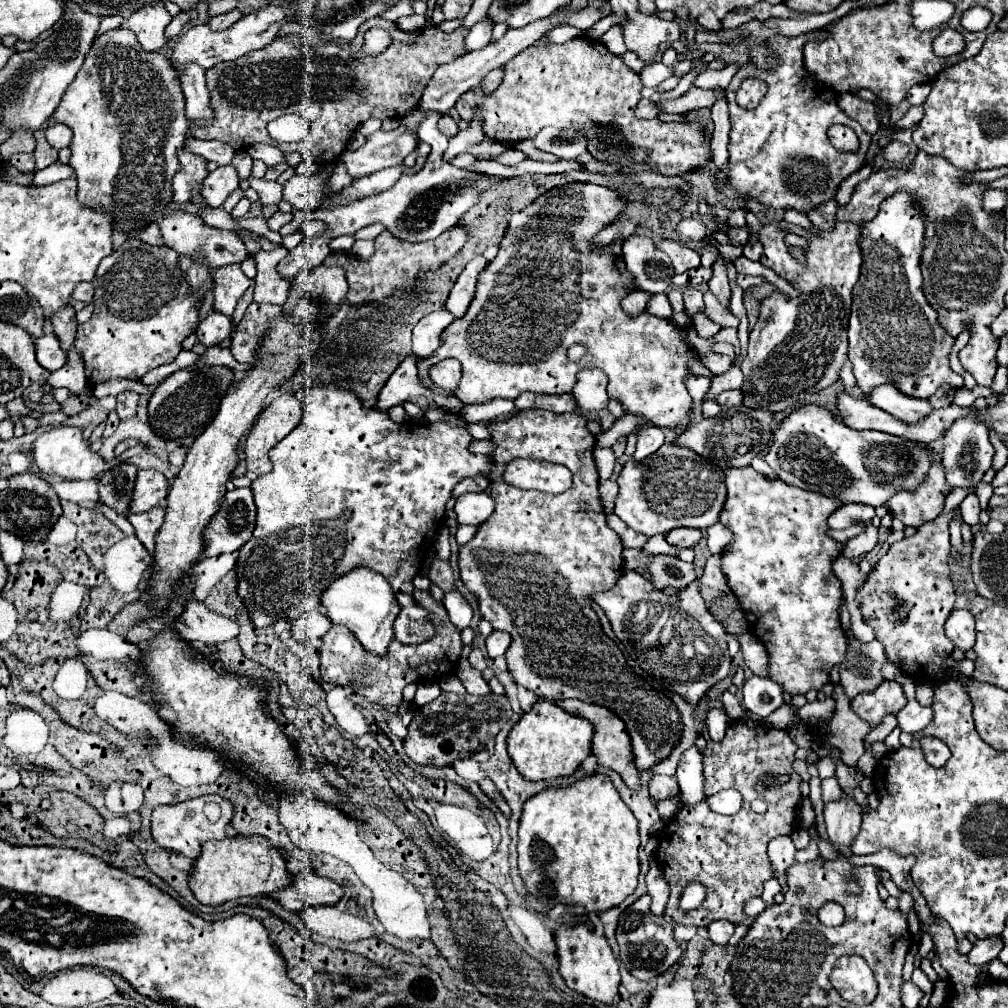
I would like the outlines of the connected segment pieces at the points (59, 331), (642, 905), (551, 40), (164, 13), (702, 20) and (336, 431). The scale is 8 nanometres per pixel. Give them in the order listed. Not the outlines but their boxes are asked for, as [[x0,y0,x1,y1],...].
[[50,306,78,352],[616,894,682,982],[546,26,582,44],[122,6,172,52],[698,11,720,31],[236,384,490,656]]

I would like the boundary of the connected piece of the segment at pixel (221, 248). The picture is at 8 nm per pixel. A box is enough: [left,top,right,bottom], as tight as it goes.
[160,210,248,268]

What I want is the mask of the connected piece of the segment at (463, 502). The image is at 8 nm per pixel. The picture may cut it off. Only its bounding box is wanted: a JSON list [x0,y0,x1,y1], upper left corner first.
[454,492,494,526]

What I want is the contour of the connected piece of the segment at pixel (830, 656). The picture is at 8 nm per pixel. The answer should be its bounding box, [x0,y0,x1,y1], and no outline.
[720,466,848,696]

